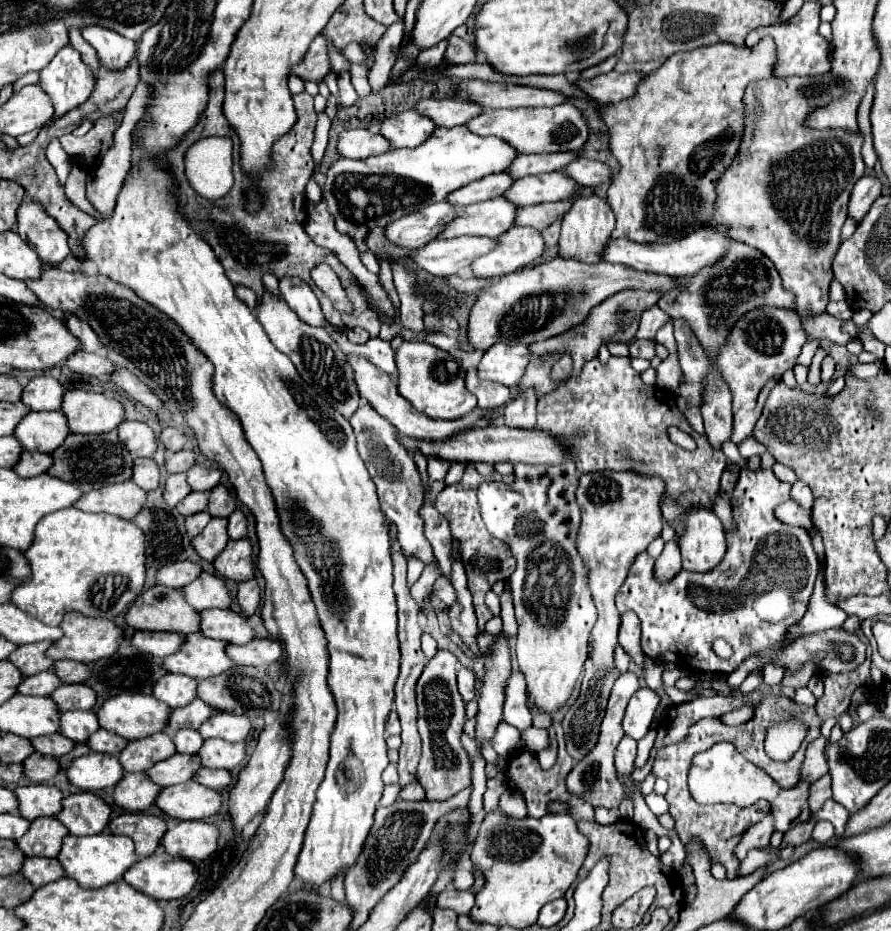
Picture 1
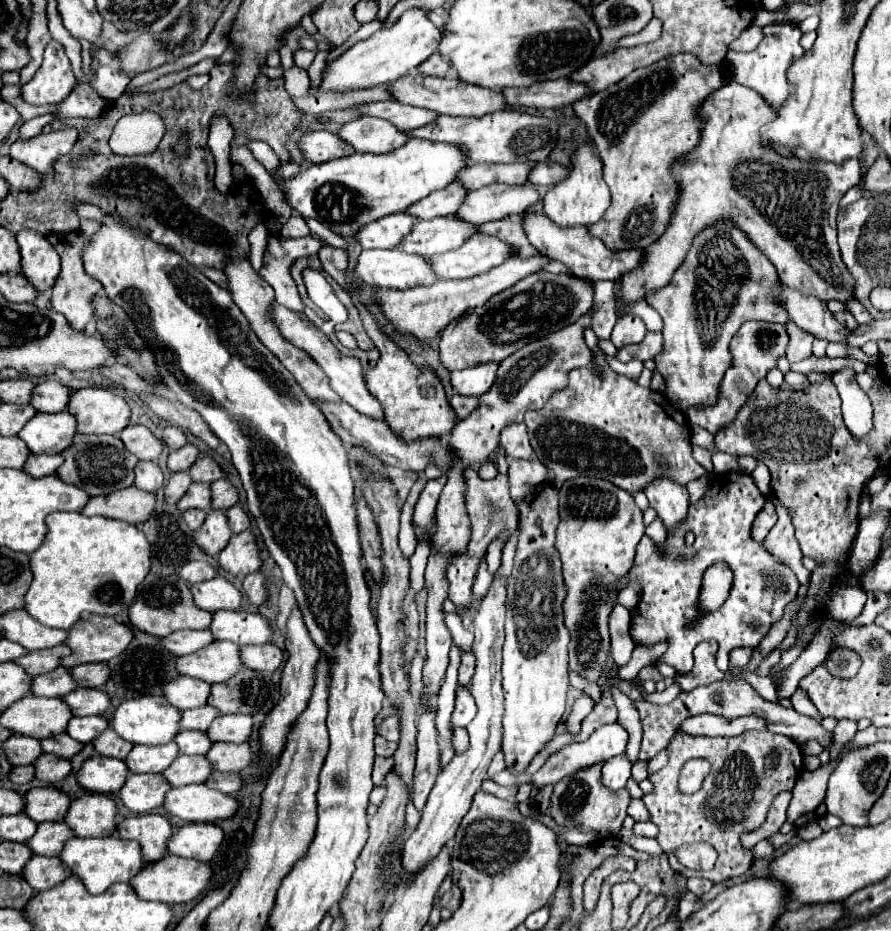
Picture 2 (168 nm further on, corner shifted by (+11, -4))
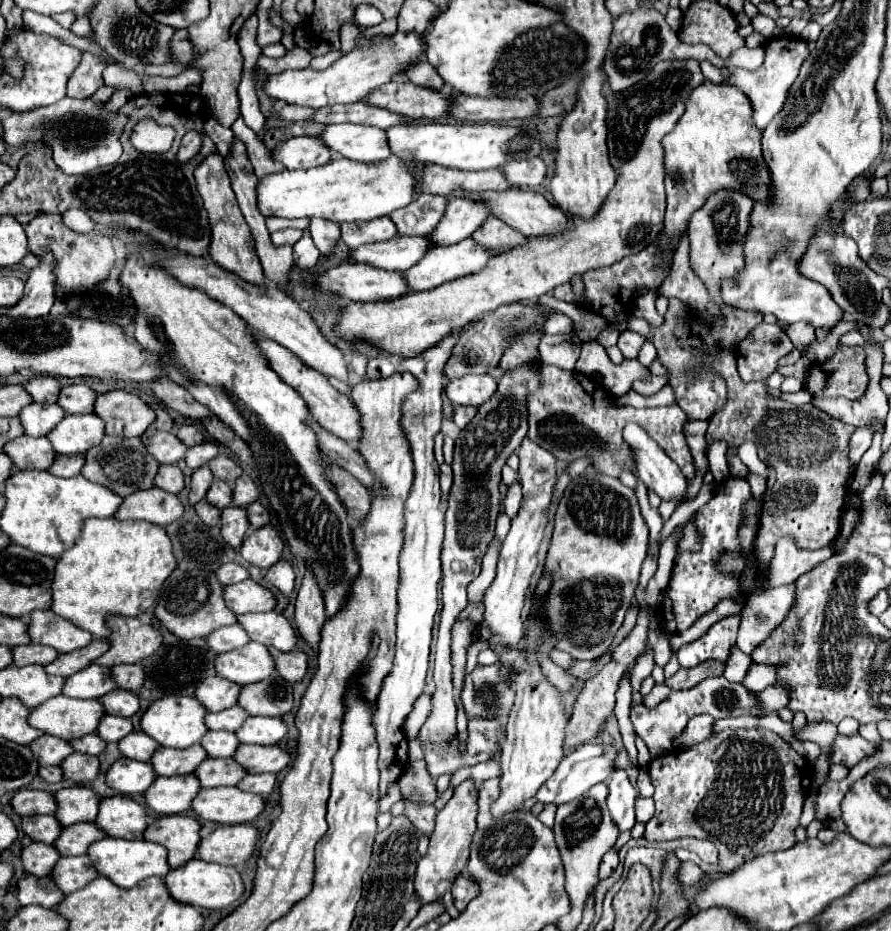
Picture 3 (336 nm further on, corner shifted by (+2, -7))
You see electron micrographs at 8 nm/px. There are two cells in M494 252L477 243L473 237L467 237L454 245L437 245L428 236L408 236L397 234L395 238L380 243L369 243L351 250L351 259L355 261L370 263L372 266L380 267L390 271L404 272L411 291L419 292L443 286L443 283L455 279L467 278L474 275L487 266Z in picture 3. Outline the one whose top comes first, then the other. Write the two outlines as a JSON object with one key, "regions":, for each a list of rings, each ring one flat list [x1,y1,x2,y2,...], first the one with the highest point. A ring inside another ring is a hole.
{"regions":[[[397,234,388,241,369,243,367,246,351,250,351,259,370,263,381,269,406,272,436,245,428,236]],[[467,237,454,245,436,245,436,247,427,251,427,254,419,260,415,266,404,272,404,277,408,281,408,287,411,291,419,292,434,289,434,287,443,286,443,283,455,279,467,278,467,275,474,275,487,266,494,252,477,243,473,237]]]}

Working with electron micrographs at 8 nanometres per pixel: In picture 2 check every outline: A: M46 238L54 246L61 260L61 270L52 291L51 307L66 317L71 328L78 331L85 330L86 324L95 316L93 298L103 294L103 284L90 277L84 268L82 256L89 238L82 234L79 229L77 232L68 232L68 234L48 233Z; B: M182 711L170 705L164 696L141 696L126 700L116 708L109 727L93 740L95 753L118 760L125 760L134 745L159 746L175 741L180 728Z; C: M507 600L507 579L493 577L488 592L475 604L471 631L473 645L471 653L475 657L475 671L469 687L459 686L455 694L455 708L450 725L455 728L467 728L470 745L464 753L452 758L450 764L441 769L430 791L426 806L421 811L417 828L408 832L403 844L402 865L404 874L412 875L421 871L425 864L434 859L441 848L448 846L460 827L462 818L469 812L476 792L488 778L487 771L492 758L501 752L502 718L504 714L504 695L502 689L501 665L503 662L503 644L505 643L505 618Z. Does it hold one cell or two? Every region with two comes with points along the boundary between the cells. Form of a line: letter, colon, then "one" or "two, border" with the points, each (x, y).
A: one
B: two, border (109, 727), (122, 737), (134, 744)
C: two, border (469, 687), (469, 692), (476, 706), (476, 713), (467, 724), (467, 727)

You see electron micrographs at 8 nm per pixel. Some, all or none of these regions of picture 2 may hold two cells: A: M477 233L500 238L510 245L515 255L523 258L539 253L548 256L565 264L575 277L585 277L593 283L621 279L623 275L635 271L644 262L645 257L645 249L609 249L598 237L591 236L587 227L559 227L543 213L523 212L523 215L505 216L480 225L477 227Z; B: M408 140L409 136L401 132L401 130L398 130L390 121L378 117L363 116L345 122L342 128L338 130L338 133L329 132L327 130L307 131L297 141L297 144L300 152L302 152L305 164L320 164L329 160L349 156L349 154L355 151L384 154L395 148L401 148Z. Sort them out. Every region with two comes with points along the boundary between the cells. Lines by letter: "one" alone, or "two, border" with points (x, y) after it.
A: two, border (523, 215), (521, 219), (523, 232), (529, 243), (539, 252)
B: two, border (337, 133), (345, 142), (354, 151)

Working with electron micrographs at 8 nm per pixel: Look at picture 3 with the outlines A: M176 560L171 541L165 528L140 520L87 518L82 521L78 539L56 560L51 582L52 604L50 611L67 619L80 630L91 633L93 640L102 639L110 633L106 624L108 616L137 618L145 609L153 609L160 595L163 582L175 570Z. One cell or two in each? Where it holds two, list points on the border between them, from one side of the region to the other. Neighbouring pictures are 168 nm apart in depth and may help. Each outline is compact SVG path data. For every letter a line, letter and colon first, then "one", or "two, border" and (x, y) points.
A: one

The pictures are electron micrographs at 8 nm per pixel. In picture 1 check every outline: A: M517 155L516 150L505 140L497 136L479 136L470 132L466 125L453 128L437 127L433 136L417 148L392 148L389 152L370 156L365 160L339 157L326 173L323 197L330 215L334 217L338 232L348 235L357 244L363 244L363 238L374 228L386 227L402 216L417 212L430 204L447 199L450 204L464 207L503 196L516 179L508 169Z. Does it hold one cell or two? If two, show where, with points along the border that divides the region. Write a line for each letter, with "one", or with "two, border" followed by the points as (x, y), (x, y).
A: two, border (507, 171), (491, 173), (470, 181), (453, 191), (447, 198)

